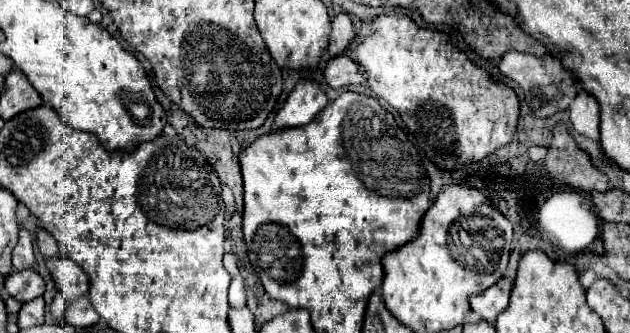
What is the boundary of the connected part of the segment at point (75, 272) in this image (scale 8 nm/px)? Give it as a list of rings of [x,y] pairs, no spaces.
[[[64,255],[52,257],[52,259],[46,259],[46,267],[52,273],[58,289],[66,295],[68,301],[74,301],[76,297],[82,297],[88,293],[90,289],[88,277],[72,259]]]

